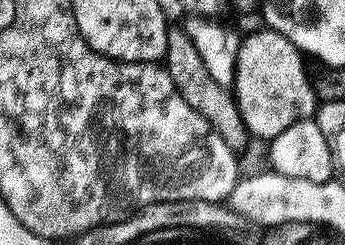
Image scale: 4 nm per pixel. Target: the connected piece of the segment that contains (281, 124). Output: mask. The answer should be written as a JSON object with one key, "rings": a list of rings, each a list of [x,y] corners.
{"rings":[[[271,29],[244,35],[236,54],[234,94],[249,136],[271,141],[299,119],[310,119],[318,110],[313,80],[304,72],[305,56],[282,33]]]}

